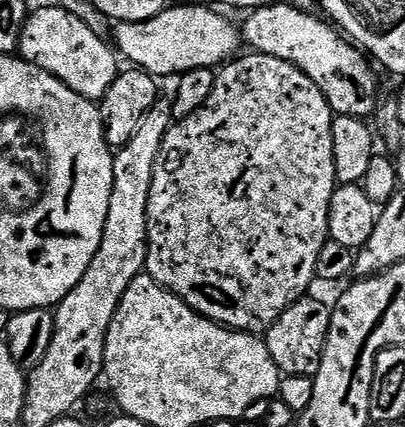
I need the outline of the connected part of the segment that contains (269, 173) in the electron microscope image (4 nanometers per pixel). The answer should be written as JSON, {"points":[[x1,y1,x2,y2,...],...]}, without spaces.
{"points":[[247,52,244,58,228,61,216,73,213,92,209,100,188,118,178,119,167,131,153,168,153,184,149,188,147,209,147,265,146,273,157,284,171,290,184,304,193,308,210,322,217,322,228,330,241,330,244,334,262,335,288,310,294,302,308,293,311,282,316,281,317,255,329,240,329,204,337,188,333,168,333,124,331,106,325,100,321,88,305,76,293,64,277,60,277,56,265,56]]}

